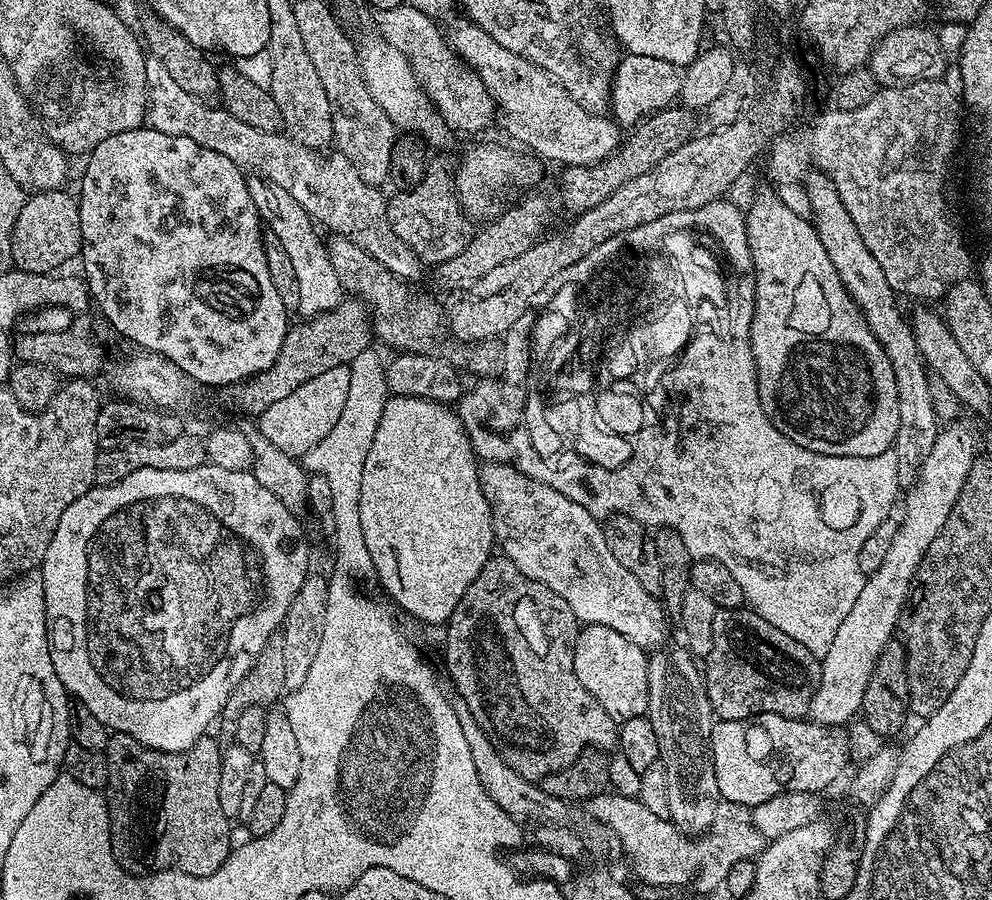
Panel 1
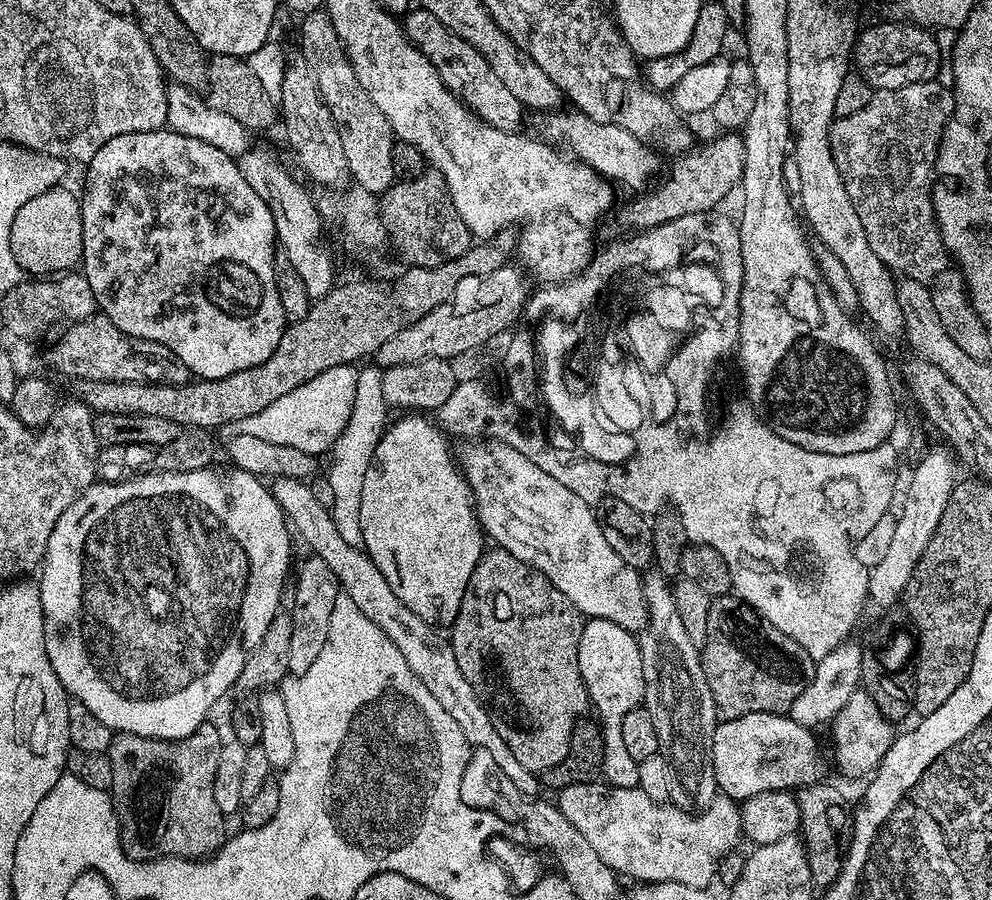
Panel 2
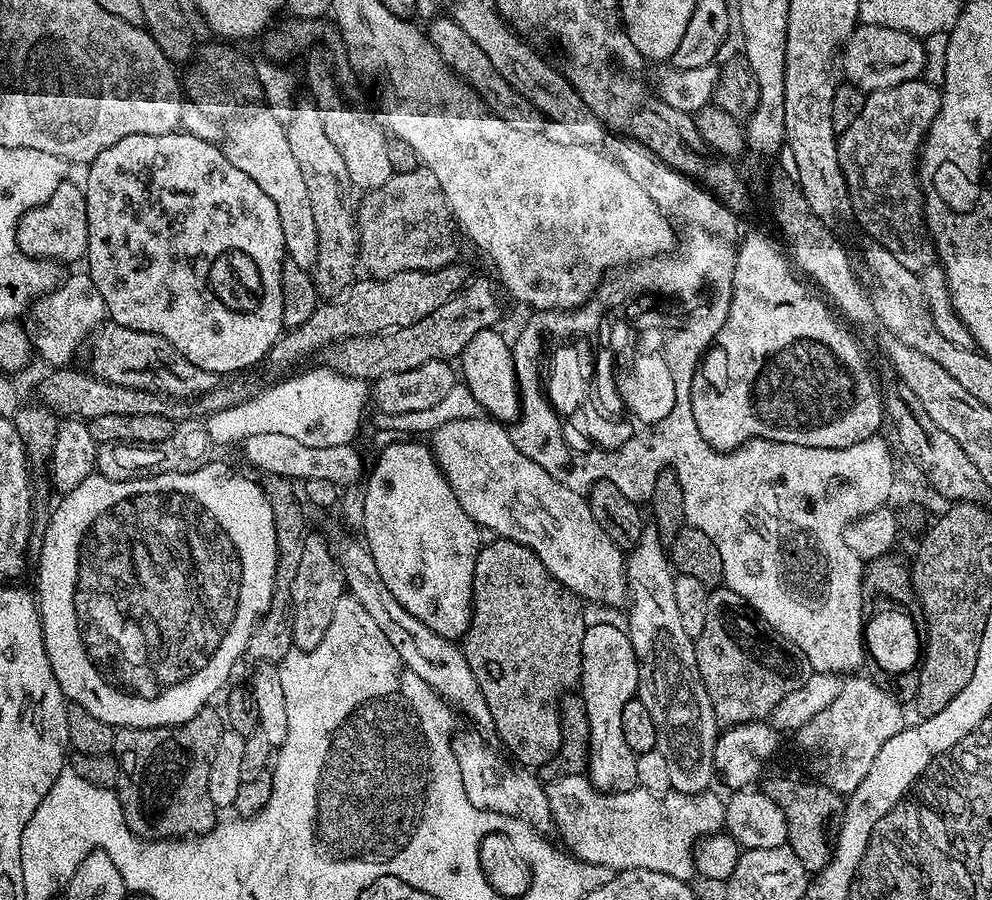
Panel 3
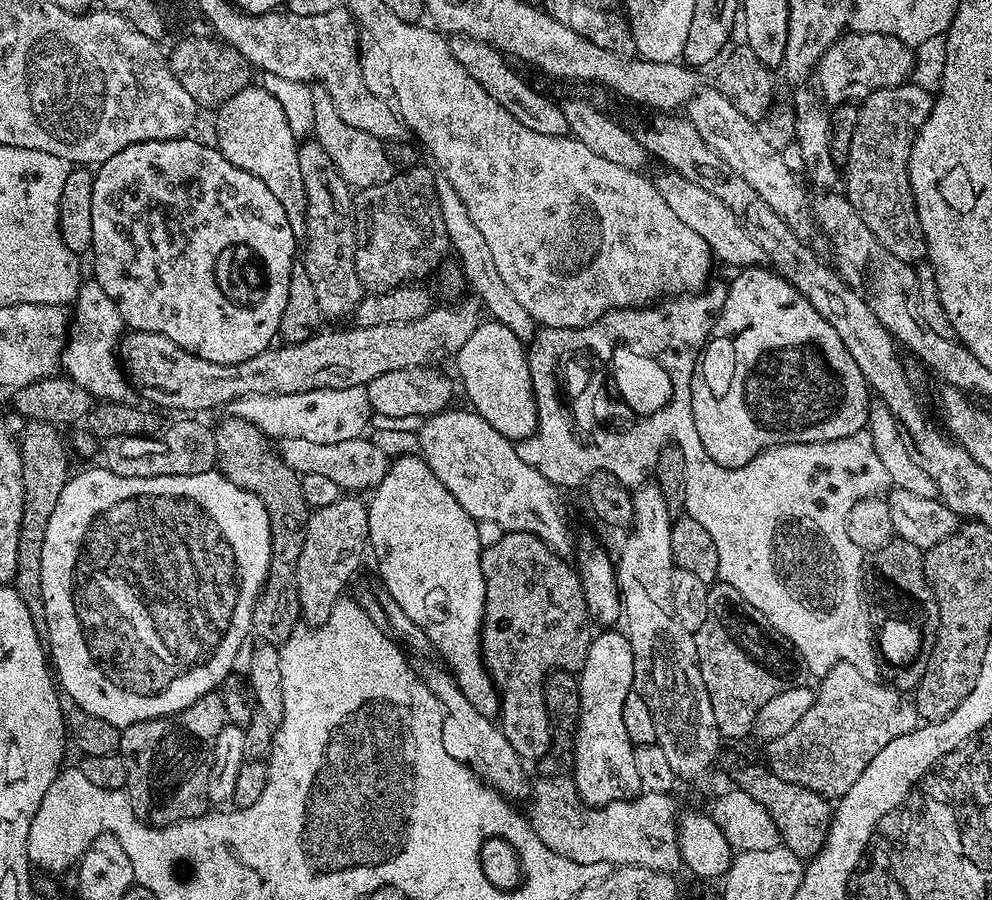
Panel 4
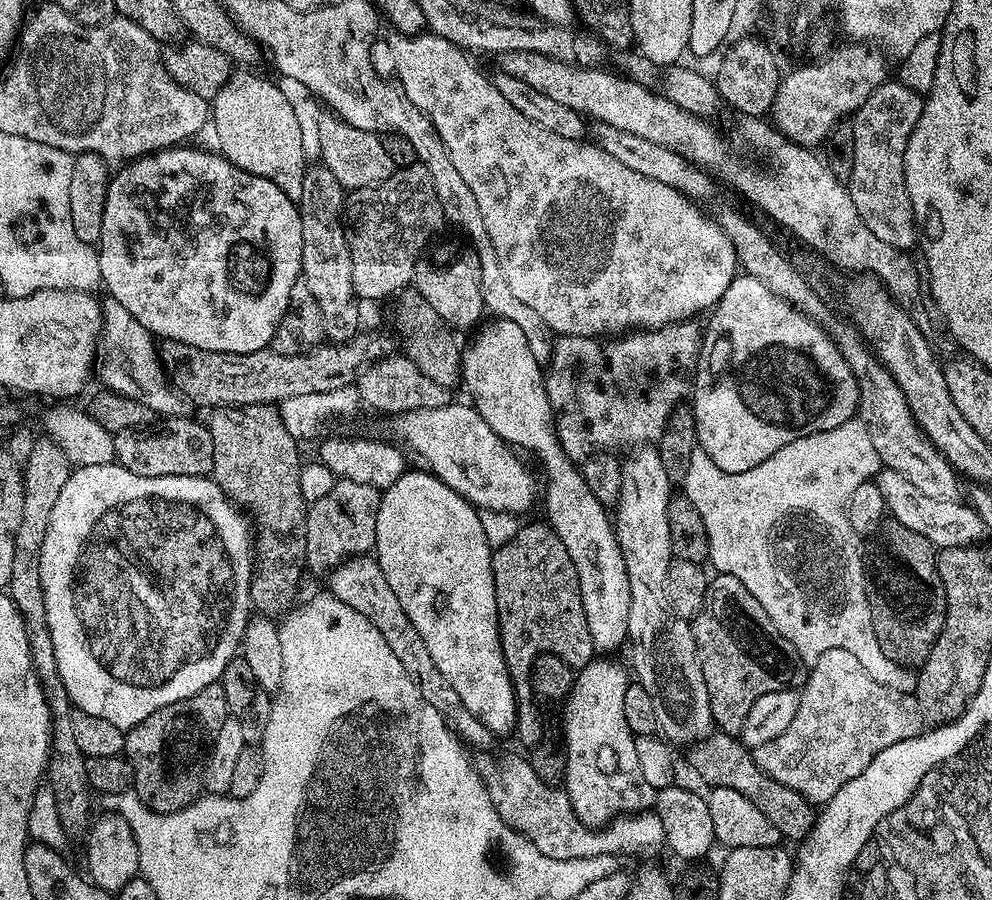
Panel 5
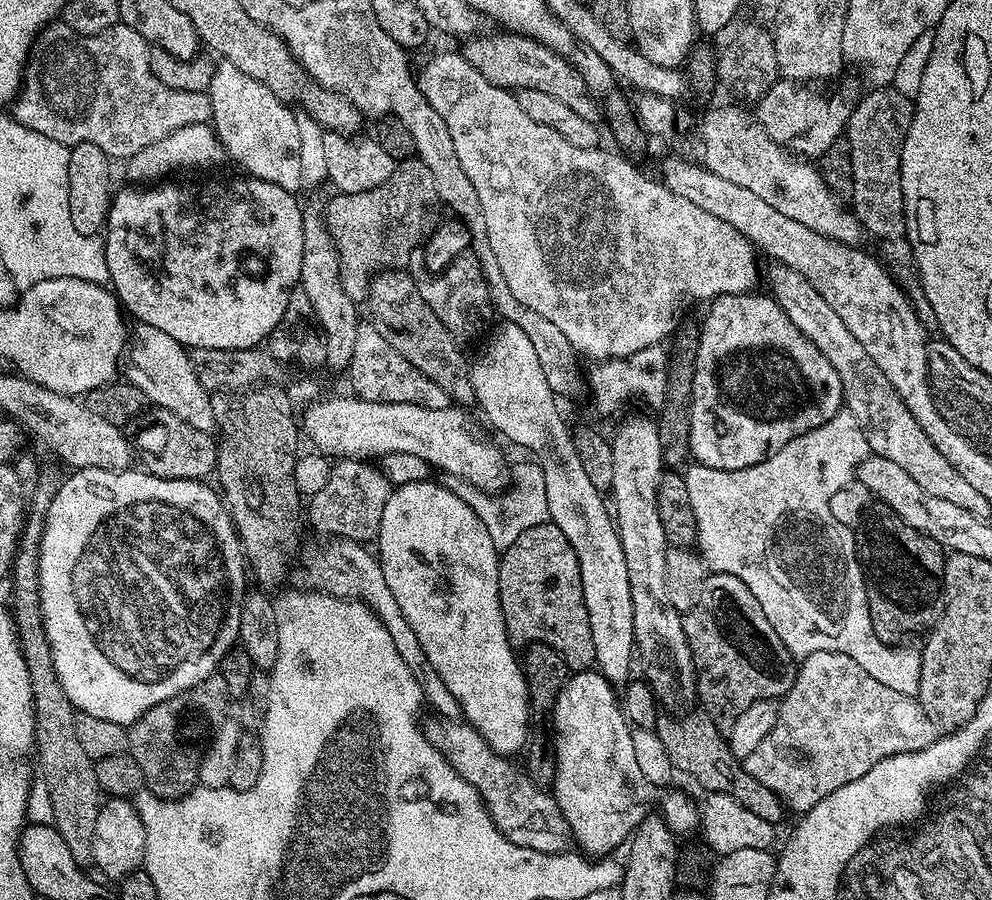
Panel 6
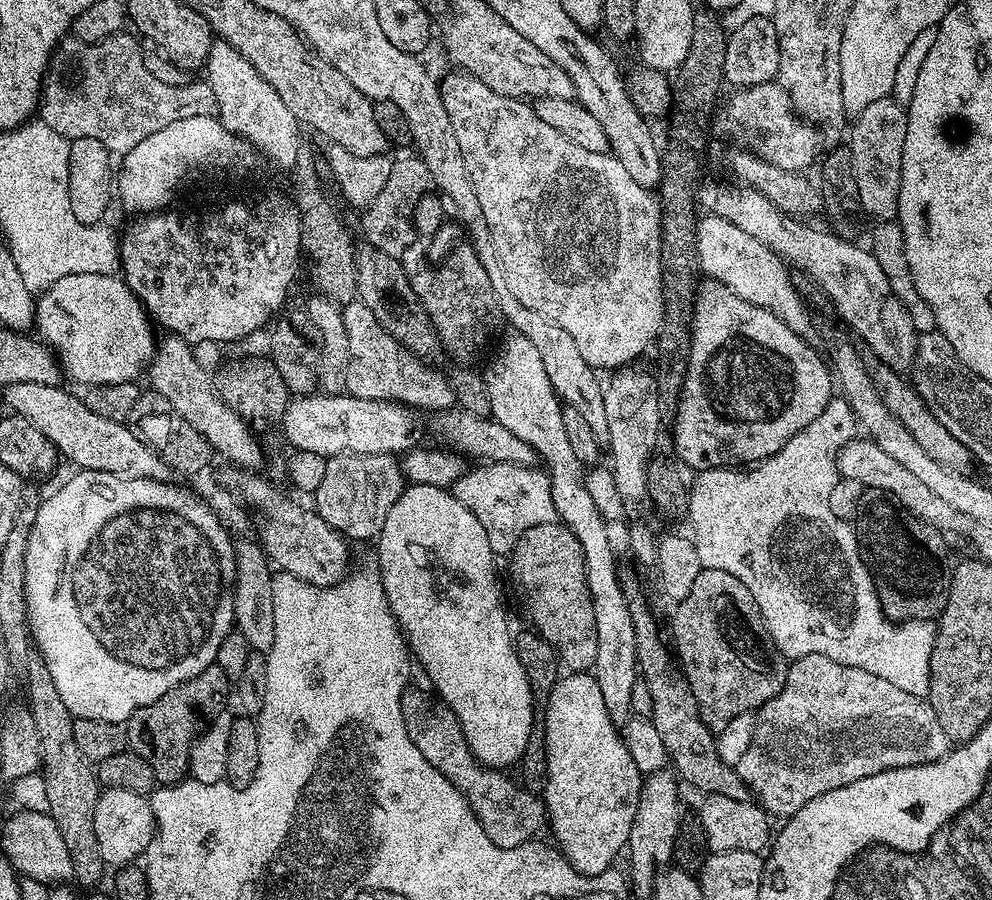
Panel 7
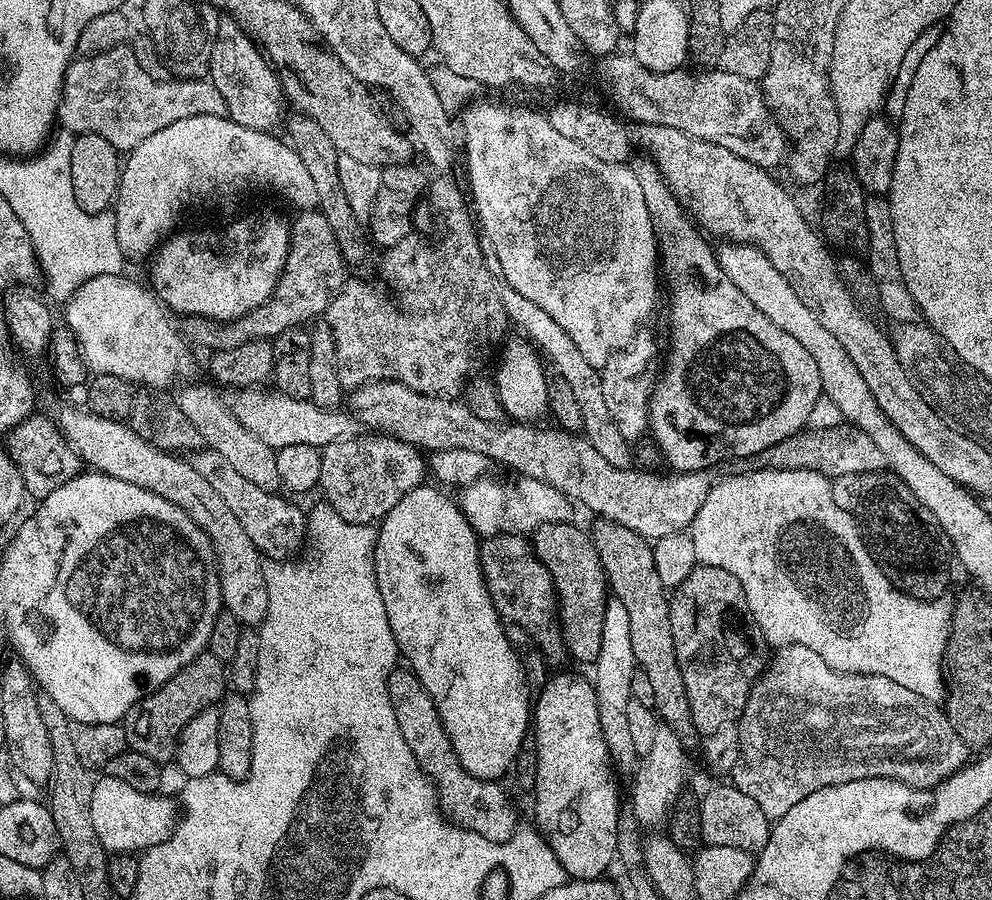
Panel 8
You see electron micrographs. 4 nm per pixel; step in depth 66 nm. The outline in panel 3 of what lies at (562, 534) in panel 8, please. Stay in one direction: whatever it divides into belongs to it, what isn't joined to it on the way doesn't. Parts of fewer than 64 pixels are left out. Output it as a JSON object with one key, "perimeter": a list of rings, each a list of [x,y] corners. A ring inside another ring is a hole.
{"perimeter":[[[496,538],[492,544],[485,544],[476,555],[474,562],[474,578],[472,579],[472,621],[468,624],[468,631],[462,637],[464,657],[482,690],[482,698],[486,698],[486,706],[490,706],[492,715],[492,728],[500,735],[499,743],[505,749],[509,748],[511,759],[517,765],[529,770],[540,770],[548,765],[558,754],[560,745],[560,699],[564,693],[575,689],[580,683],[580,667],[582,666],[582,638],[586,627],[584,620],[584,608],[580,597],[575,596],[566,586],[558,583],[546,570],[540,559],[526,546],[522,546],[513,540]]]}

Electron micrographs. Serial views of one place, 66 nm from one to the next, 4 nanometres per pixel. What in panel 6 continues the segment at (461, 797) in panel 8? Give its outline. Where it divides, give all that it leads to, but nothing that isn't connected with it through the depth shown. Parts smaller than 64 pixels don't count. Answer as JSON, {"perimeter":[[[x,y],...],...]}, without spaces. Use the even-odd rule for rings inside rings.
{"perimeter":[[[435,714],[429,715],[429,717],[429,720],[427,717],[422,724],[424,737],[444,755],[446,762],[450,762],[450,766],[454,766],[454,770],[458,770],[458,774],[462,778],[466,778],[466,782],[470,782],[470,786],[474,786],[474,790],[478,790],[494,826],[507,840],[518,846],[526,846],[530,850],[538,850],[546,854],[569,851],[570,845],[573,843],[572,831],[568,829],[566,818],[558,806],[556,797],[549,789],[539,788],[519,763],[513,762],[509,757],[498,755],[485,742],[482,734],[478,734],[478,730],[472,728],[471,724]]]}

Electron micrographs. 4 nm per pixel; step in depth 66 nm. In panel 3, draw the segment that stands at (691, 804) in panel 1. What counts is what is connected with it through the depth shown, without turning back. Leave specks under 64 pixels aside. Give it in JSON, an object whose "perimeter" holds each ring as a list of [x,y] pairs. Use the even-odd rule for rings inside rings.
{"perimeter":[[[645,527],[640,543],[627,553],[624,570],[628,579],[628,624],[626,631],[634,646],[634,654],[638,662],[638,686],[636,696],[650,710],[650,718],[654,718],[656,731],[656,747],[666,758],[666,766],[670,766],[670,782],[672,791],[687,796],[696,796],[699,792],[709,791],[708,784],[714,778],[715,746],[718,737],[718,721],[714,714],[714,706],[710,706],[710,694],[706,694],[706,686],[698,674],[696,661],[696,645],[693,637],[686,634],[678,614],[678,601],[674,598],[674,582],[677,573],[669,560],[665,544],[660,541],[655,527]]]}

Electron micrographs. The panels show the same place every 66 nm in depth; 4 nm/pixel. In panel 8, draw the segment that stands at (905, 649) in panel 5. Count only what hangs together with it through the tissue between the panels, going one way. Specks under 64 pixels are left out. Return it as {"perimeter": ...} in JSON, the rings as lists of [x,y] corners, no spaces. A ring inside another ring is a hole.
{"perimeter":[[[890,470],[865,472],[862,479],[866,487],[864,501],[860,503],[858,527],[864,538],[864,545],[868,547],[868,553],[876,559],[876,563],[889,580],[908,595],[918,600],[941,599],[945,595],[944,591],[947,590],[948,583],[952,580],[952,564],[954,568],[952,543],[946,530],[942,530],[938,518],[934,518],[934,514],[930,514],[930,510],[926,510],[926,506],[918,502],[910,486],[906,486],[906,482],[902,482],[894,472]]]}

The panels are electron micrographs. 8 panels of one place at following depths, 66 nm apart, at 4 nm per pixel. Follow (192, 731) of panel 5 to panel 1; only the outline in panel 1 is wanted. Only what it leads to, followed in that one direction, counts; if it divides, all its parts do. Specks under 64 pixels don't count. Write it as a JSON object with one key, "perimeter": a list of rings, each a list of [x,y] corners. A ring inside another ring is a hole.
{"perimeter":[[[118,732],[109,735],[106,755],[108,758],[108,782],[102,789],[102,795],[108,805],[108,825],[112,835],[112,852],[116,856],[116,863],[125,872],[131,872],[134,876],[143,876],[149,872],[164,872],[168,868],[176,868],[180,872],[189,872],[195,876],[209,876],[226,862],[228,853],[233,851],[230,842],[233,825],[226,814],[222,814],[222,805],[218,802],[218,778],[222,774],[222,744],[216,740],[211,740],[211,735],[205,734],[190,746],[190,750],[185,752],[163,752],[154,750],[142,742],[127,736],[125,732]]]}

